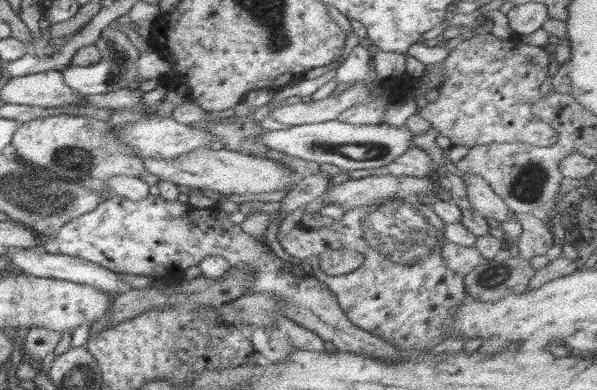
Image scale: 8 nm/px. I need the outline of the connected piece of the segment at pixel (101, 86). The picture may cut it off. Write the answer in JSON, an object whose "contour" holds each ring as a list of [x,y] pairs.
{"contour":[[[106,26],[101,30],[94,44],[99,48],[102,55],[100,62],[85,67],[70,64],[62,71],[64,82],[72,90],[84,96],[90,96],[137,85],[135,80],[139,76],[137,62],[140,55],[138,49],[132,45],[124,33],[116,29],[116,26]]]}

